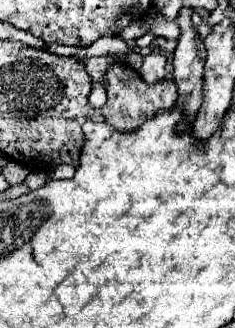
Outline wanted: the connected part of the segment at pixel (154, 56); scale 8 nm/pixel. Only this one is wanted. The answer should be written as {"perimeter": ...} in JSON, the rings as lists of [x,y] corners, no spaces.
{"perimeter":[[[151,52],[143,58],[139,74],[147,84],[155,84],[157,80],[165,78],[165,68],[163,66],[165,66],[165,56],[157,54],[157,52]]]}

